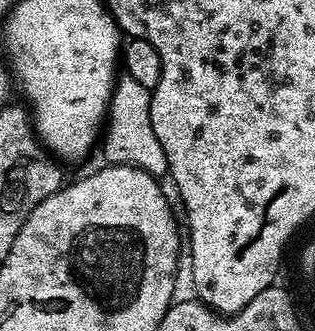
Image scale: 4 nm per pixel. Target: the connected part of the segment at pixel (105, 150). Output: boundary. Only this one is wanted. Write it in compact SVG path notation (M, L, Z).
M122 73L113 84L113 95L109 101L107 121L103 127L103 141L99 146L99 154L111 166L130 166L147 172L153 178L164 179L169 173L167 152L163 152L163 144L159 144L159 136L155 136L155 128L151 128L152 93L143 84L131 80L131 76Z

